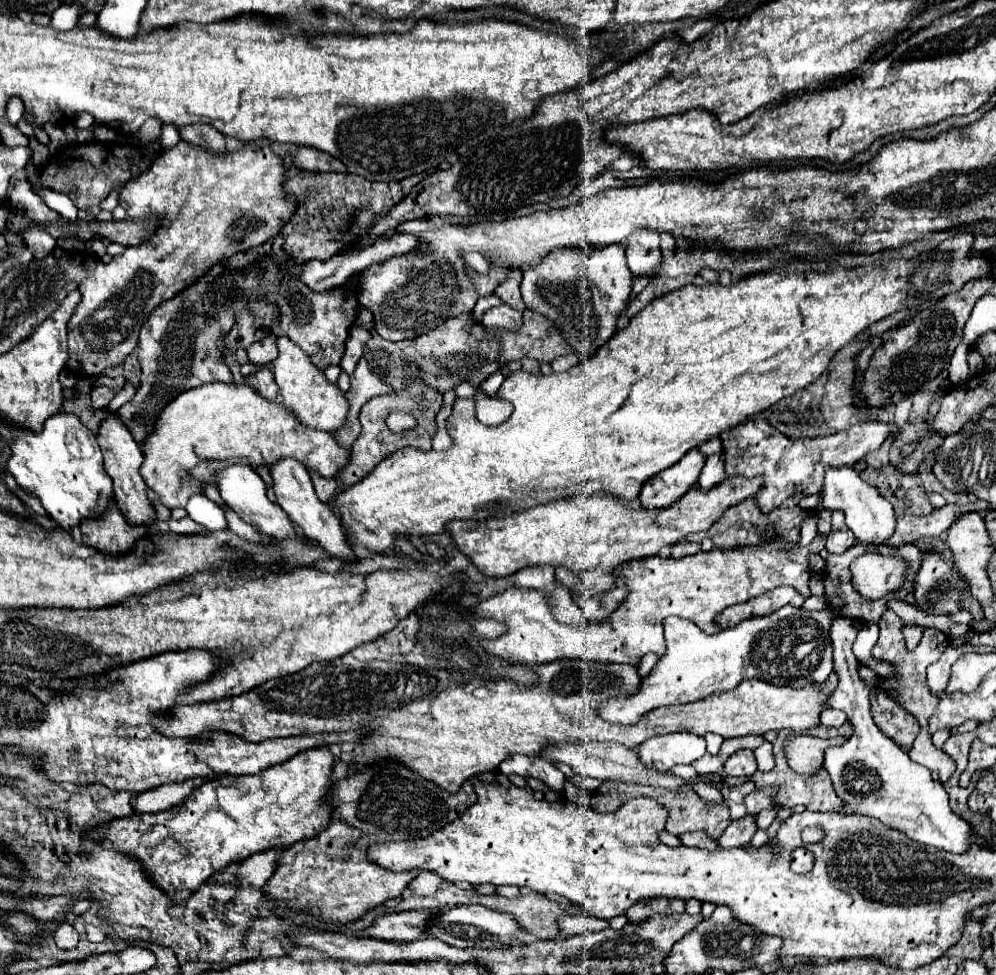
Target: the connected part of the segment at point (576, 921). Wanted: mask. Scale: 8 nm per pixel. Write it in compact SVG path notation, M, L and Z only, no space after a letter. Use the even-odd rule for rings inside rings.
M564 915L562 919L558 919L558 927L560 931L570 937L570 935L580 935L580 933L588 933L588 931L600 931L608 927L608 921L604 919L594 919L592 915L586 917L578 917L578 915Z

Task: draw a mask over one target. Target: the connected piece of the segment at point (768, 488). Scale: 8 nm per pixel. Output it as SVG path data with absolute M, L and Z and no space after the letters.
M764 419L746 421L730 431L724 431L720 435L724 445L724 459L726 459L726 475L746 475L746 477L764 477L762 489L756 493L756 503L762 509L762 513L770 513L776 509L788 495L794 495L796 491L802 491L806 495L822 491L822 479L826 465L854 465L870 451L876 451L888 435L894 435L900 427L896 423L884 423L884 421L860 421L852 425L850 429L838 431L828 437L816 437L816 439L790 439L782 435L778 429L774 429Z

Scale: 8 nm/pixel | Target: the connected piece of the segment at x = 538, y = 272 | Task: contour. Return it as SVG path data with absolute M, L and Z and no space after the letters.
M624 245L584 251L580 247L552 249L540 263L528 267L522 279L522 301L542 313L576 347L580 361L592 357L614 333L616 321L632 293L632 271L626 265Z

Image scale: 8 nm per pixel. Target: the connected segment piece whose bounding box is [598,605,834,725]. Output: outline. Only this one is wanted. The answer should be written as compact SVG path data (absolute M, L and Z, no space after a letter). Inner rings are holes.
M780 607L772 615L746 619L740 625L732 629L724 629L718 635L706 635L702 633L692 621L670 617L664 619L664 637L666 637L666 653L654 667L654 671L642 681L642 687L636 695L630 697L618 697L608 699L598 707L598 713L602 719L610 723L624 723L632 725L638 723L638 719L662 705L680 705L680 703L692 703L702 701L718 691L732 691L738 687L742 679L762 679L766 683L774 683L778 687L808 687L810 683L824 683L830 673L834 671L832 661L832 643L830 643L830 623L834 615L830 615L828 609L824 611L806 611L804 607Z

